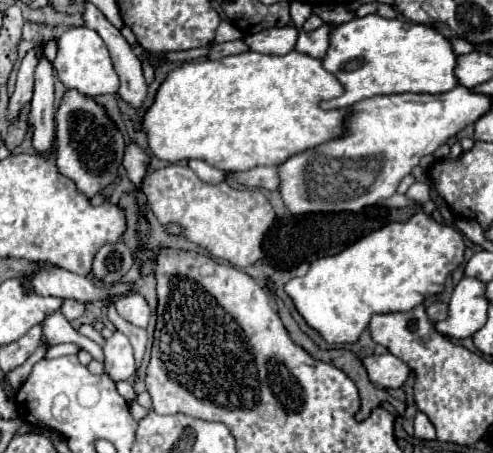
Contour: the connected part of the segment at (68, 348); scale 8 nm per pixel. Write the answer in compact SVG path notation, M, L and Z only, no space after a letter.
M65 343L51 347L46 352L45 358L55 358L63 355L78 354L80 348L73 343Z

